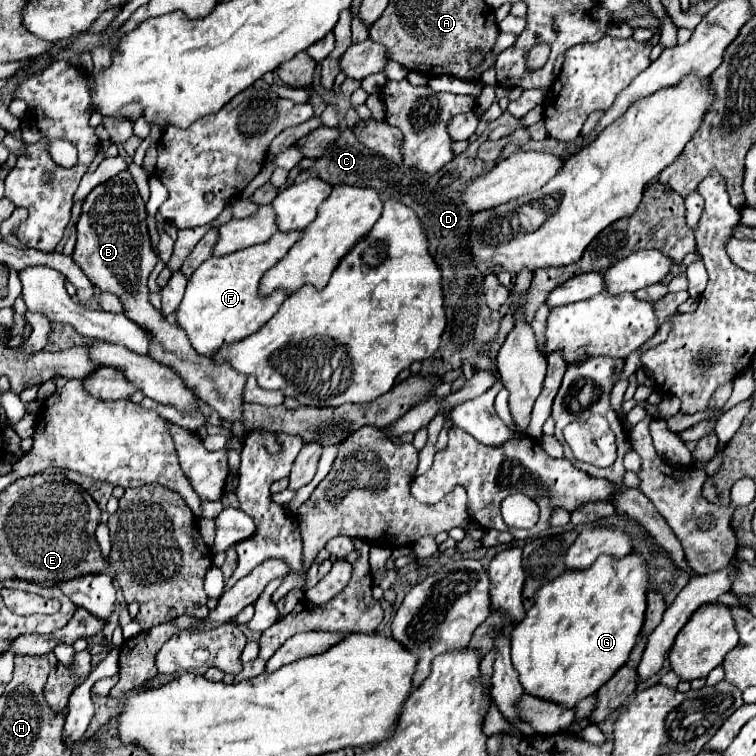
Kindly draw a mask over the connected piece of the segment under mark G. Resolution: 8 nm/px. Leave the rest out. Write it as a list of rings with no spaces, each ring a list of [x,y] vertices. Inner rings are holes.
[[[601,554],[587,570],[565,570],[563,574],[559,574],[555,580],[547,582],[545,586],[539,588],[539,592],[535,594],[535,604],[533,608],[525,614],[523,622],[513,630],[511,634],[511,660],[515,670],[519,672],[519,682],[523,684],[525,692],[533,694],[533,696],[549,696],[549,700],[557,700],[557,704],[565,704],[565,706],[575,706],[579,700],[595,694],[629,658],[637,636],[643,628],[645,622],[645,610],[647,610],[647,590],[649,590],[649,578],[651,578],[651,566],[647,564],[647,560],[641,554],[627,554],[623,558],[613,558],[607,554]]]

